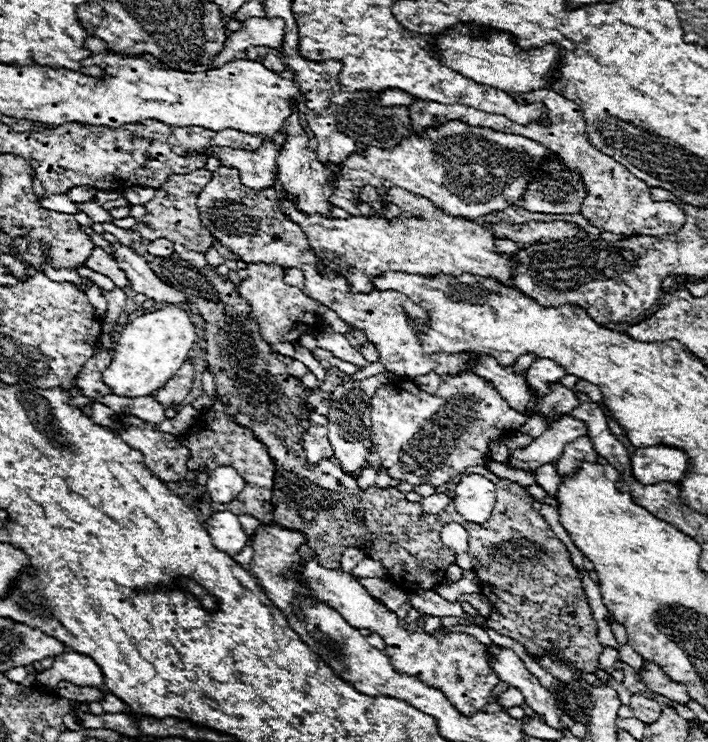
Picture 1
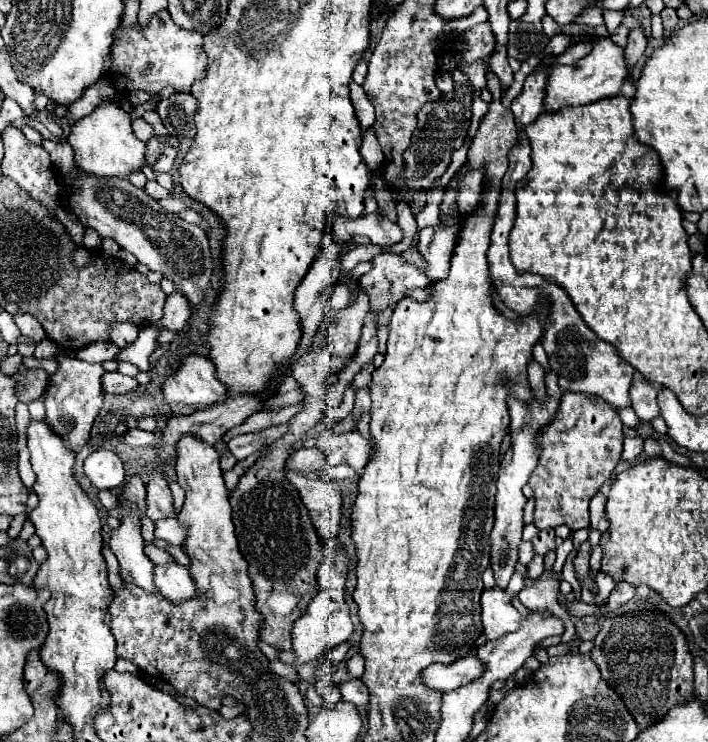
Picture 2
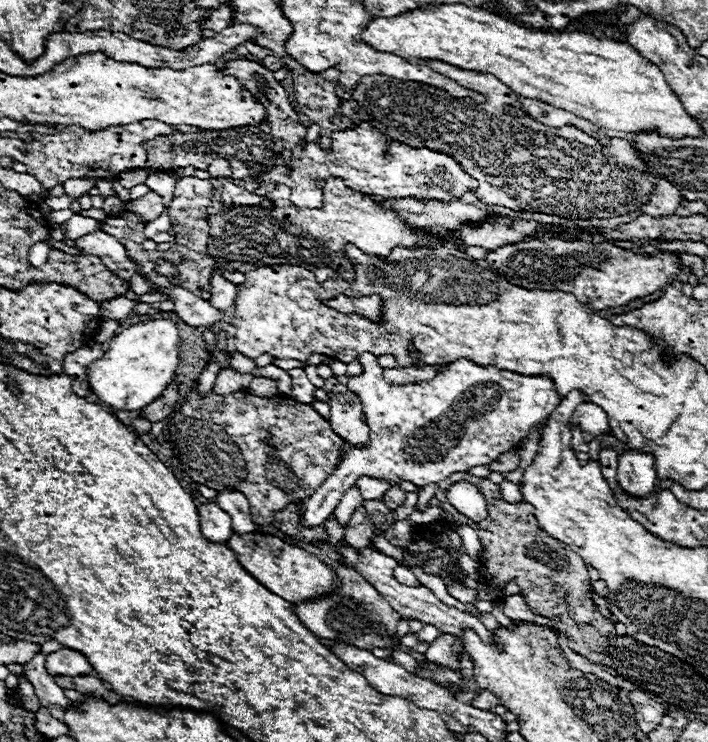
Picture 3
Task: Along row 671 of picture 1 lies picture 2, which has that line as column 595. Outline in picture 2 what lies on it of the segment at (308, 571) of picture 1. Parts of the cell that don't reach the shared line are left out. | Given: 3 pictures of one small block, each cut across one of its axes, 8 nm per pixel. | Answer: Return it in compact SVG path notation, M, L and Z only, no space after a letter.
M570 392L562 394L562 402L556 412L556 418L542 430L542 436L540 436L542 454L528 482L536 498L534 524L538 526L538 530L556 528L560 524L568 524L570 530L580 530L580 528L590 526L588 524L588 502L600 490L600 486L610 478L612 470L620 462L622 440L624 440L622 428L624 426L620 422L618 412L612 406L606 406L602 398L586 398L586 394L570 394Z

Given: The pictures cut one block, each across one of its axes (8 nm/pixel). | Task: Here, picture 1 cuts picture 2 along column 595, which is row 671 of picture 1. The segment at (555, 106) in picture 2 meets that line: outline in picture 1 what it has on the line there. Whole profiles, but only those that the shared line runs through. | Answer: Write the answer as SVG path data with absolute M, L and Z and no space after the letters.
M64 652L54 658L54 666L50 670L38 672L38 688L54 690L58 682L72 682L80 688L102 688L104 674L94 660L78 652Z

